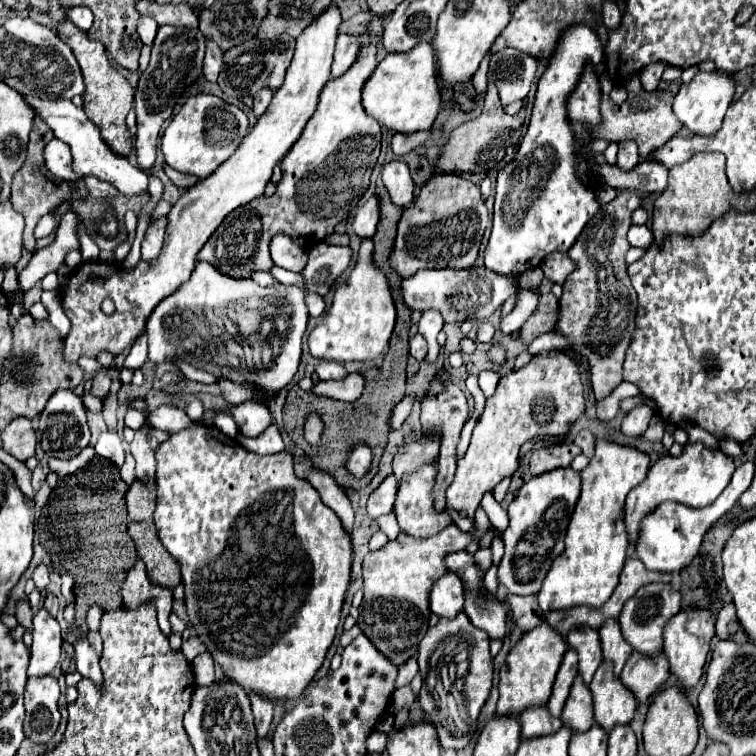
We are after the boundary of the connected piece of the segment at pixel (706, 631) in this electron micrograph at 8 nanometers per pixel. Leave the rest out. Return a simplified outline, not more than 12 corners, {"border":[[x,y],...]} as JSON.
{"border":[[682,608],[664,626],[664,652],[682,688],[700,680],[716,636],[712,612]]}

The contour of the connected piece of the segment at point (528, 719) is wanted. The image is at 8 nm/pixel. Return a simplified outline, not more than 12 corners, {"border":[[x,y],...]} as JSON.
{"border":[[530,706],[518,716],[524,738],[546,736],[562,726],[548,706]]}

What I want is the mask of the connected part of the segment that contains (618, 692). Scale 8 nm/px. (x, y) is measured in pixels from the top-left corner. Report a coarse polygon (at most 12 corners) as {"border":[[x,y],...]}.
{"border":[[602,662],[590,682],[594,718],[606,732],[628,724],[636,696]]}

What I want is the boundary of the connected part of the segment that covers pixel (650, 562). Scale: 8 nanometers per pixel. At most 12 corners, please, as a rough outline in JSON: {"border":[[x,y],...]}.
{"border":[[754,462],[736,468],[710,506],[662,502],[640,522],[636,556],[678,572],[706,530],[750,486]]}

